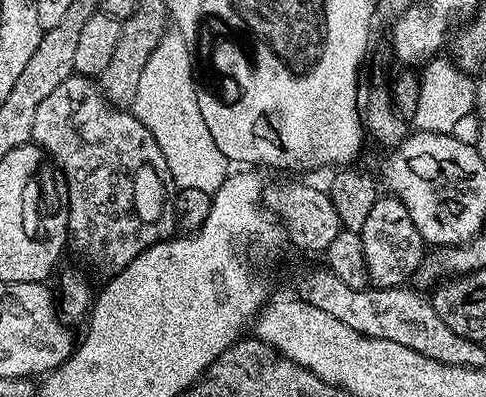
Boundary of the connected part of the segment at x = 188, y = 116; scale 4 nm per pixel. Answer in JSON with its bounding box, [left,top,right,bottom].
[129,29,229,195]

